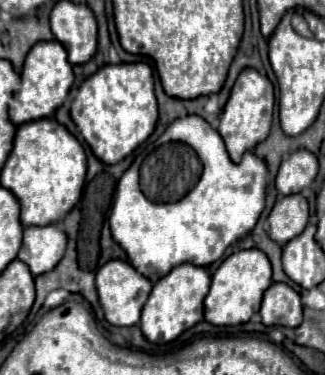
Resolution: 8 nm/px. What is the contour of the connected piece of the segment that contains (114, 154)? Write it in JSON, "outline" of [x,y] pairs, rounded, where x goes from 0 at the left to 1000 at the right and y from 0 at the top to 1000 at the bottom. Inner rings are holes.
{"outline":[[[335,168],[255,216],[218,275],[218,317],[255,371],[317,435],[366,435],[434,387],[486,325],[486,275],[471,243],[471,189],[452,168]]]}

